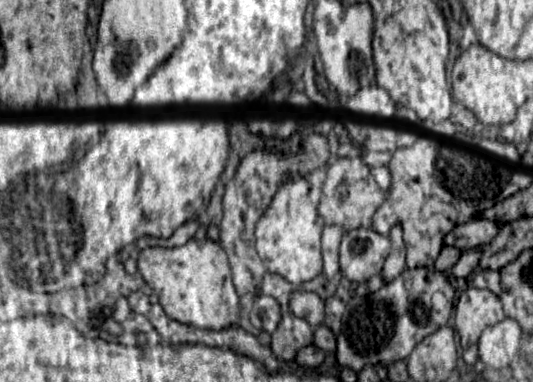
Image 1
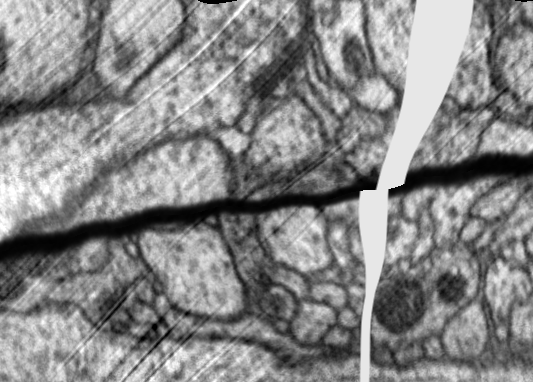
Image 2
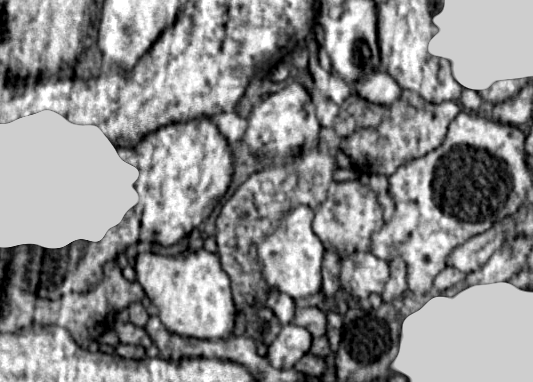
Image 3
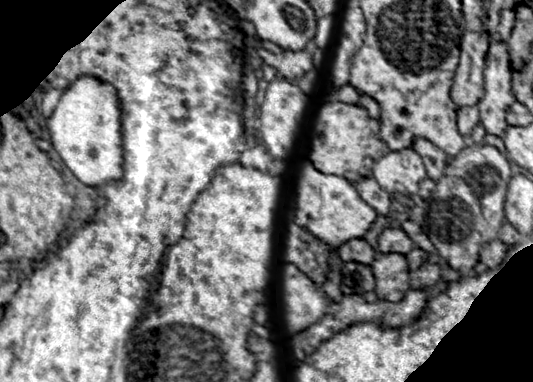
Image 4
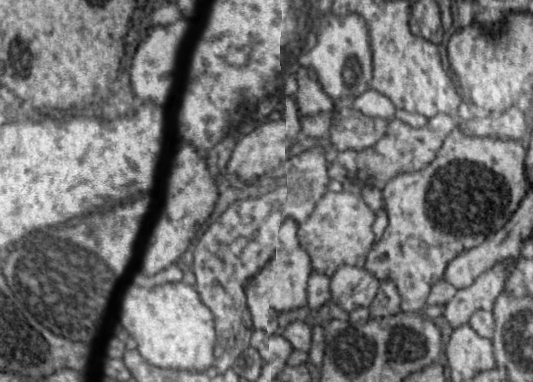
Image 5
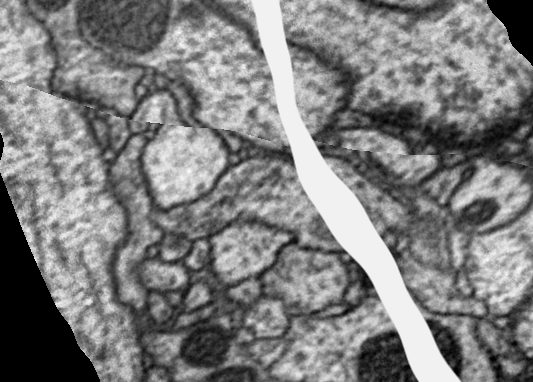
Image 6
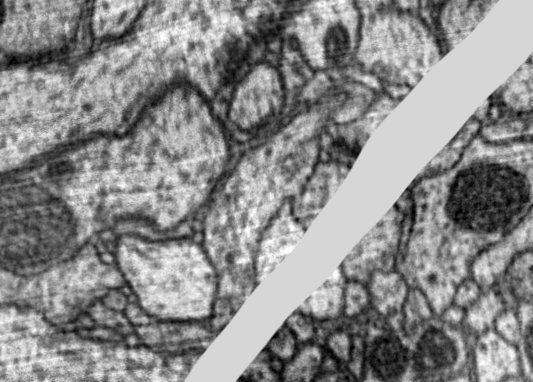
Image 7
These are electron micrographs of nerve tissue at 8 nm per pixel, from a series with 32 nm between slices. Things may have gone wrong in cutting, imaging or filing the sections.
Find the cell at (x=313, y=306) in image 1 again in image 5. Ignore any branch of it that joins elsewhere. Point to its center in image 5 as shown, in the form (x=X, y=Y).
(x=299, y=334)

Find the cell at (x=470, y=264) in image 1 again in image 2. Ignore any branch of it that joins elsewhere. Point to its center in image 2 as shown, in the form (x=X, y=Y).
(x=482, y=242)

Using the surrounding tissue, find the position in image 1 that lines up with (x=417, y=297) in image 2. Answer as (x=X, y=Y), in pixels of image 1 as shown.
(x=386, y=322)

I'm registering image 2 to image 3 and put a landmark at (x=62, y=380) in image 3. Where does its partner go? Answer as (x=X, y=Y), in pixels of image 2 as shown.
(x=82, y=360)

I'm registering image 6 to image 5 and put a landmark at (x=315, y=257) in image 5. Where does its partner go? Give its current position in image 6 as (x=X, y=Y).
(x=274, y=270)

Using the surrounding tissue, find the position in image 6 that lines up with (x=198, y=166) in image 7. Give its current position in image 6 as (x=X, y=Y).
(x=268, y=123)

